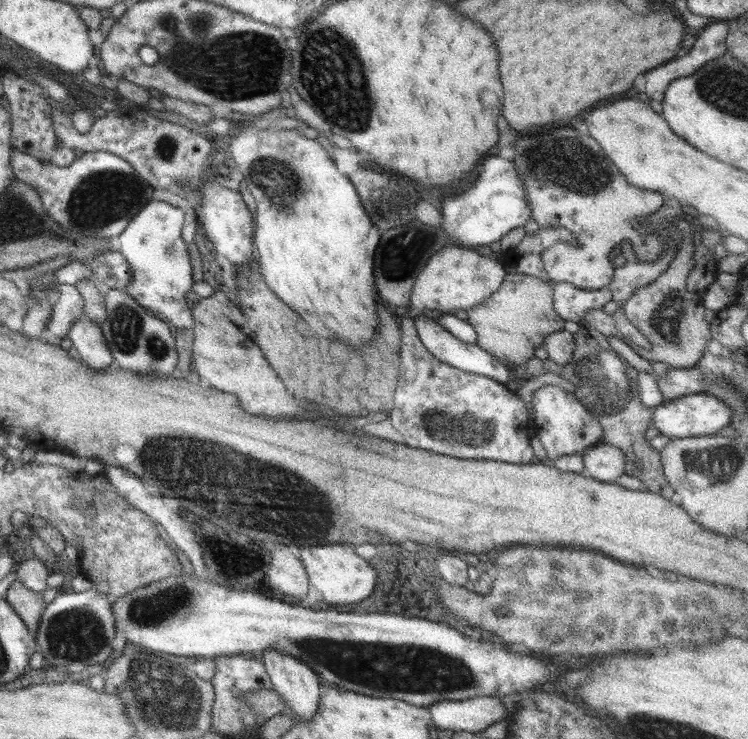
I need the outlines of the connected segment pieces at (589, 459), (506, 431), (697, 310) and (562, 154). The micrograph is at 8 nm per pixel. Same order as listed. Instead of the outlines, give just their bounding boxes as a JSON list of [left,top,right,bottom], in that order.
[[581,442,625,483],[387,315,532,464],[619,218,711,369],[513,128,665,290]]

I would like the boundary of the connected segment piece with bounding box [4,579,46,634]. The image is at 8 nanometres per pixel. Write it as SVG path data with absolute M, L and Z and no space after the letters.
M17 579L5 590L5 601L19 615L27 630L34 634L39 624L39 618L46 607L41 593L25 588Z

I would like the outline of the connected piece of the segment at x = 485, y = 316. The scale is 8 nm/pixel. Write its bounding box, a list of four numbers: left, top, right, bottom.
[466,273,564,365]

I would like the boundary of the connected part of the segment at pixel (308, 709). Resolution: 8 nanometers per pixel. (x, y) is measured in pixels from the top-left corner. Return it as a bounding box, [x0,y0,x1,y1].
[262,650,323,723]

